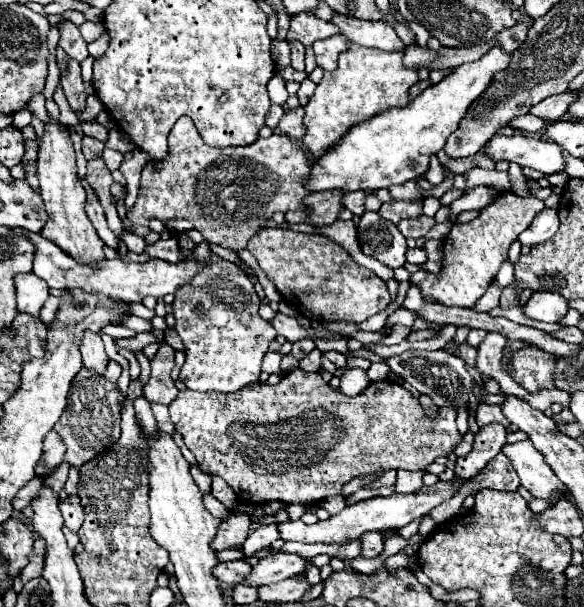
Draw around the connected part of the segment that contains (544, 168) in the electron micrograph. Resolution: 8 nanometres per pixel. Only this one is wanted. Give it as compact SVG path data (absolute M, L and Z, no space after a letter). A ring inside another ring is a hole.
M495 134L483 148L493 160L507 160L521 166L529 166L543 174L565 172L563 150L557 144L549 144L537 138L523 136L499 136Z

